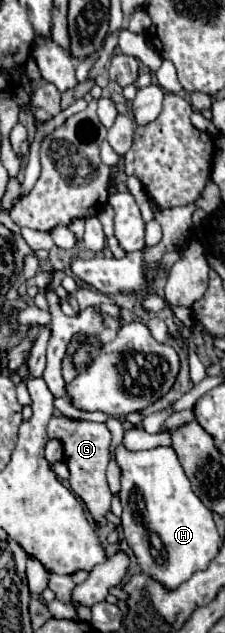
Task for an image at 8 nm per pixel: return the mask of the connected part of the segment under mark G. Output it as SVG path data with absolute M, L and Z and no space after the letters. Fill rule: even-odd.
M52 417L48 423L48 435L52 439L60 439L64 443L64 459L70 469L70 487L72 491L86 503L92 517L98 525L104 525L104 515L110 511L112 493L106 481L106 467L110 461L110 431L104 423L82 423L70 417Z

